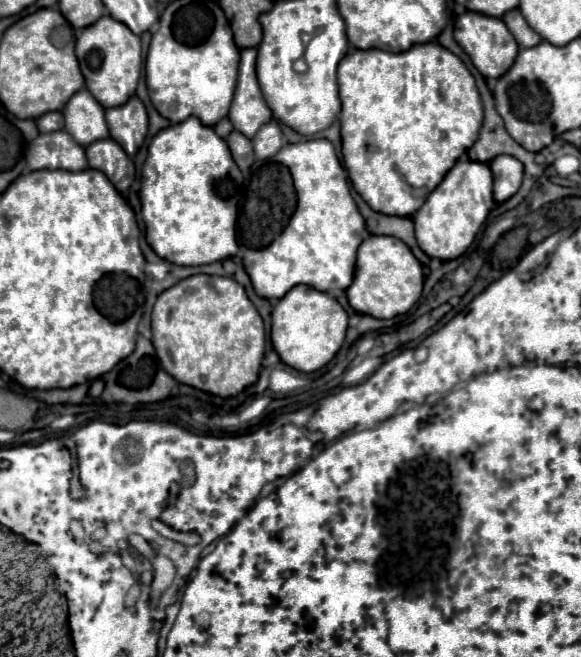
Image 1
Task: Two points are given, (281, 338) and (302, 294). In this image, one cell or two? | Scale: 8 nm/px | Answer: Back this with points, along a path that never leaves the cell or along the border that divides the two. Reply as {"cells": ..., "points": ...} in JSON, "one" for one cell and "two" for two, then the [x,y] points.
{"cells":"one","points":[[289,342],[288,310]]}

